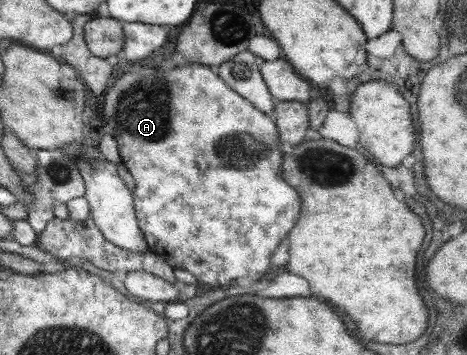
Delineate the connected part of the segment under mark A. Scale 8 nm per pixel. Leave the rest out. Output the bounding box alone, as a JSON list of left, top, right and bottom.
[101,63,300,288]

